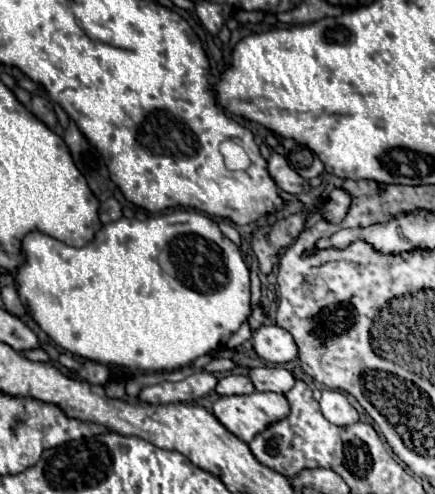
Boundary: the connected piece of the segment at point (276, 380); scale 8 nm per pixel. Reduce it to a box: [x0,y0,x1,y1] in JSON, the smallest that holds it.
[249,366,295,394]

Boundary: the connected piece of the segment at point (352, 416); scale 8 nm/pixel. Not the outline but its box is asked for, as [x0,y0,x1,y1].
[319,390,359,426]

